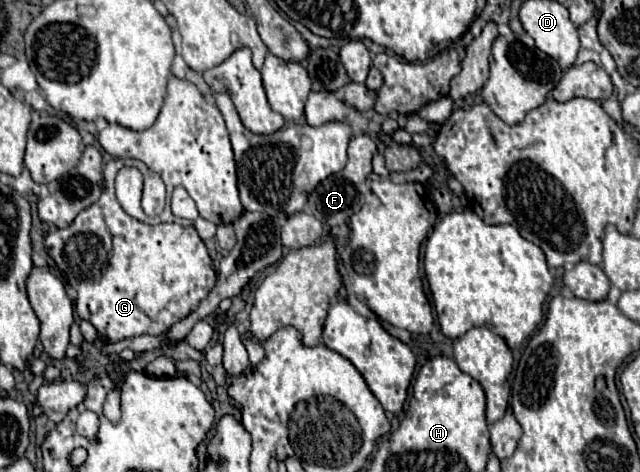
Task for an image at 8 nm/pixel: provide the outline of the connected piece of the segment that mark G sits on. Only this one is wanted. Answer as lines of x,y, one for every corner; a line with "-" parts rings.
117,158
105,164
103,192
99,200
79,212
67,228
55,228
45,236
45,244
53,260
61,268
67,282
77,290
75,306
79,318
85,318
95,326
101,344
119,342
143,334
159,336
167,332
175,320
185,318
199,304
199,300
209,294
217,280
213,260
195,228
185,228
179,224
151,226
123,212
115,198
115,176
123,166
129,166
129,158

